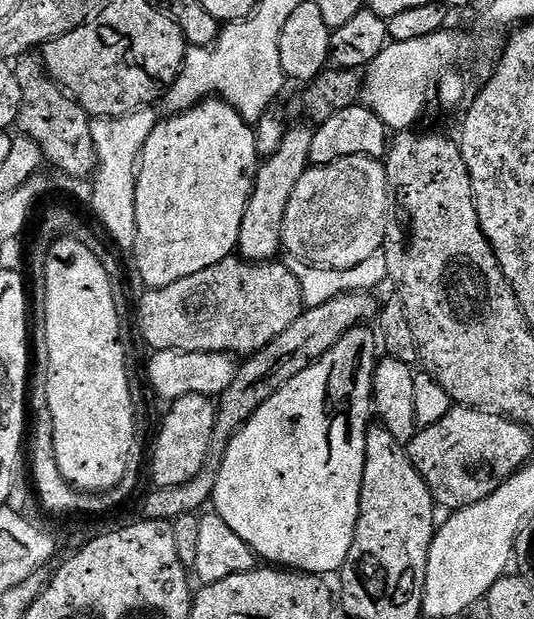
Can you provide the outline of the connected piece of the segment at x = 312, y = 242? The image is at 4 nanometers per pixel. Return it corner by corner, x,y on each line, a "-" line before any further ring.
342,157
301,175
283,220
283,249
321,269
348,269
380,252
387,236
387,167
374,157

